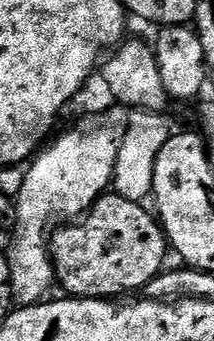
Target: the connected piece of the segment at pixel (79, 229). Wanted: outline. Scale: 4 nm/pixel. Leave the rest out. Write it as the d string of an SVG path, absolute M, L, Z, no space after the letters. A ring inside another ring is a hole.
M105 193L95 200L92 210L81 221L62 225L48 239L50 260L54 264L57 286L63 287L67 296L75 299L108 299L126 297L129 291L141 292L150 282L161 275L168 255L168 240L162 224L153 214L145 211L142 203L133 203L117 193Z

